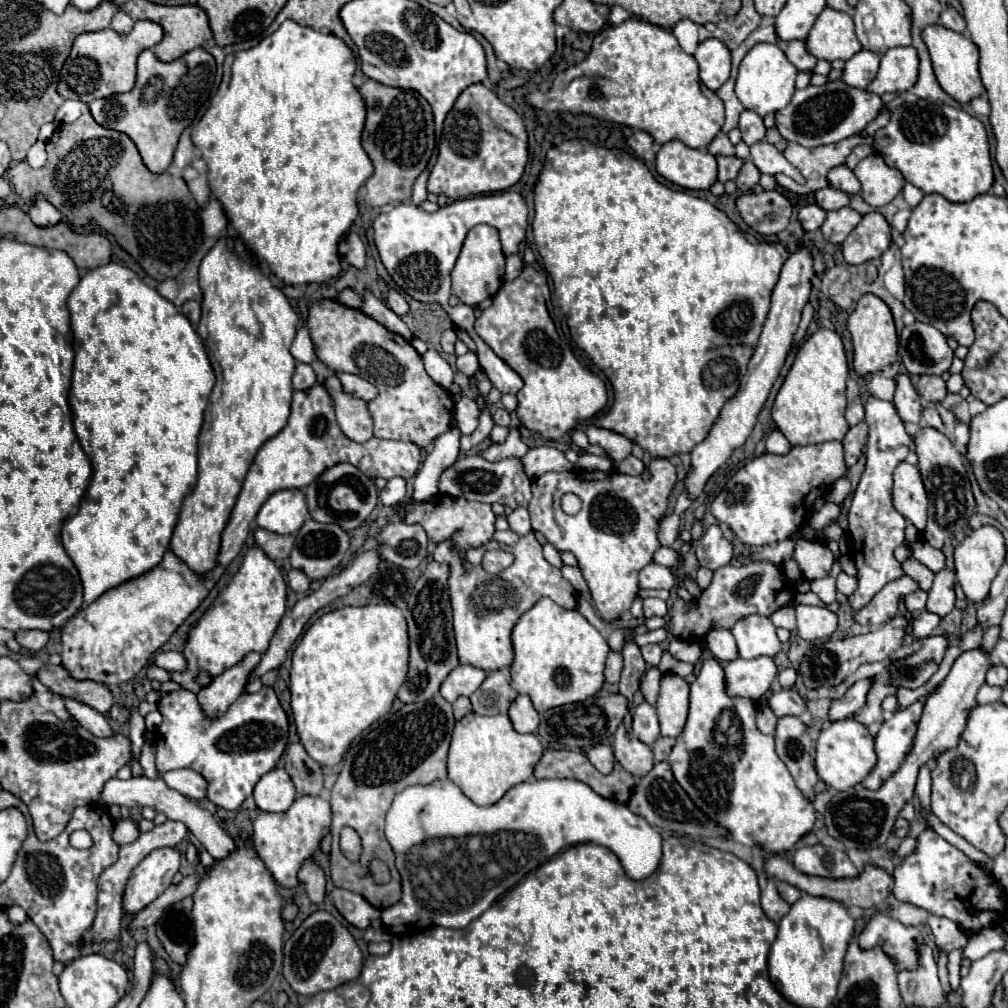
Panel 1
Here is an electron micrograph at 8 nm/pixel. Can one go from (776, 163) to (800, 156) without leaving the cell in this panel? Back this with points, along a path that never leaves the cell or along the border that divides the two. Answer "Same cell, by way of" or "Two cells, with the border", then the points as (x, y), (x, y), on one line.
Two cells, with the border (783, 152), (785, 159), (787, 159), (787, 161), (789, 161), (791, 165), (794, 165), (797, 169), (799, 169), (802, 175), (802, 179)

